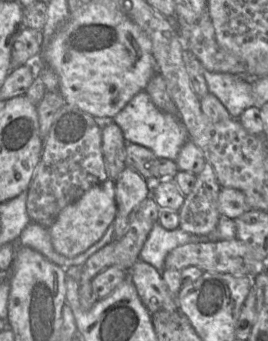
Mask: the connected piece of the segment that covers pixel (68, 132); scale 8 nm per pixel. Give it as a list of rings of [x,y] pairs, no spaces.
[[[65,104],[55,115],[30,185],[27,189],[26,210],[31,222],[49,228],[59,213],[78,200],[92,186],[108,179],[102,154],[102,133],[97,120],[79,108]]]

